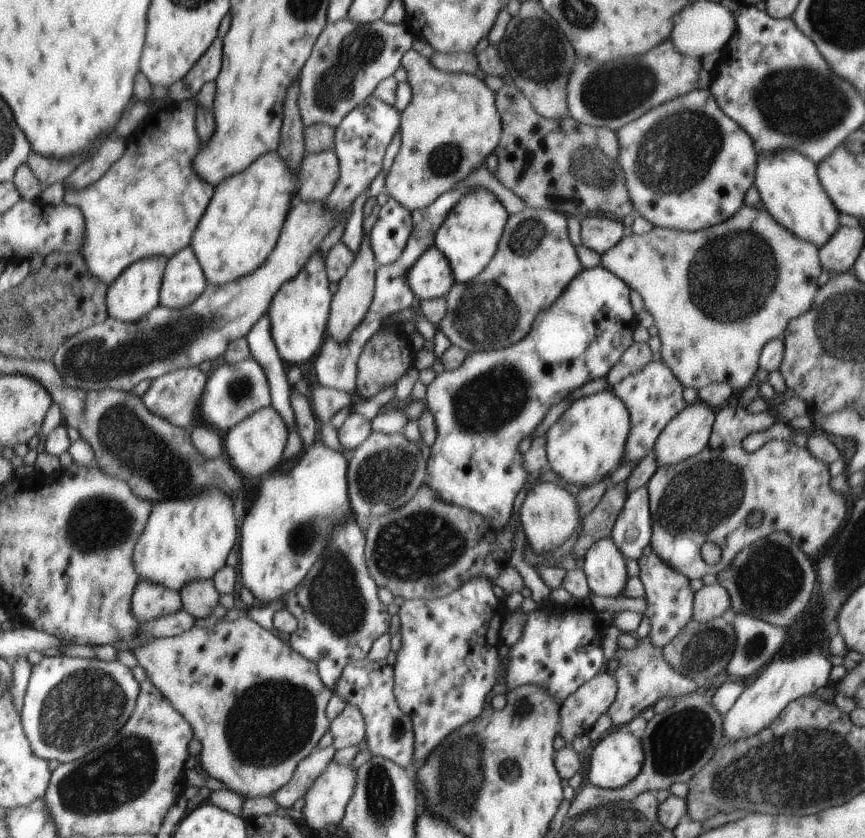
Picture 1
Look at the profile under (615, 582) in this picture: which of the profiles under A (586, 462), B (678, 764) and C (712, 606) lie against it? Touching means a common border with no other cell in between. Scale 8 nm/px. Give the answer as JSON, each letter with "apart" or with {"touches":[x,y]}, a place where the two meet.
{"A":"apart","B":"apart","C":"apart"}

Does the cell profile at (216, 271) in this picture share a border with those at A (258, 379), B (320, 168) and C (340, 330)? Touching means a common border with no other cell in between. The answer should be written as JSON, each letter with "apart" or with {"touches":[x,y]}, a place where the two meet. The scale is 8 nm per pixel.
{"A":"apart","B":{"touches":[298,183]},"C":"apart"}

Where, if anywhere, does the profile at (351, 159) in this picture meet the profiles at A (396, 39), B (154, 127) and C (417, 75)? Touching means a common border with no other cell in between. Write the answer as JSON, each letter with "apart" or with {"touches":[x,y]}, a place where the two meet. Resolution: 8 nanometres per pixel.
{"A":{"touches":[351,110]},"B":"apart","C":{"touches":[400,121]}}

